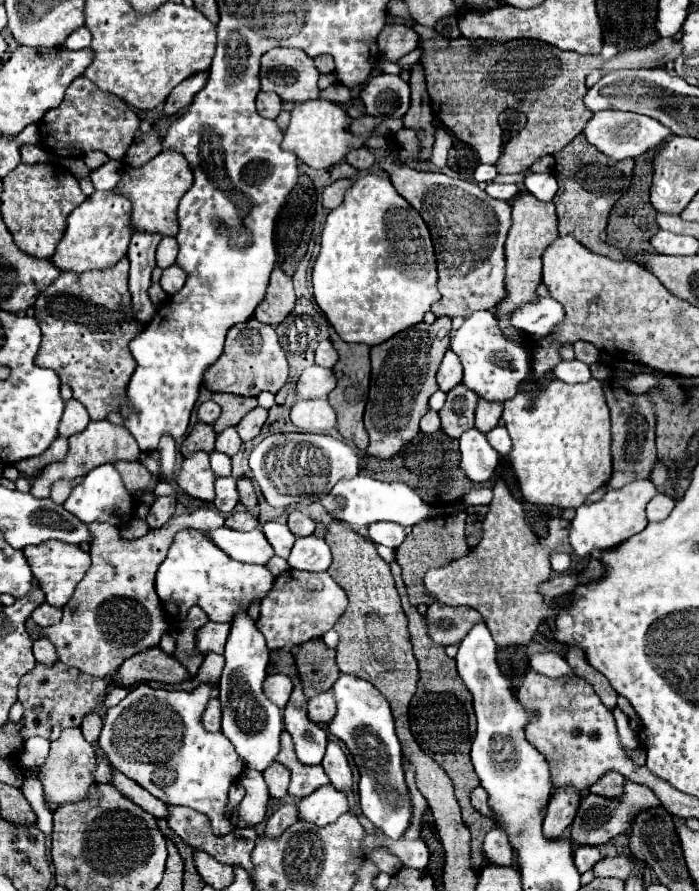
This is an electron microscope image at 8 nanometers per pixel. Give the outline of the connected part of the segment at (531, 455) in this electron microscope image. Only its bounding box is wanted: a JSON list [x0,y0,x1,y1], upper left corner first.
[502,379,612,509]

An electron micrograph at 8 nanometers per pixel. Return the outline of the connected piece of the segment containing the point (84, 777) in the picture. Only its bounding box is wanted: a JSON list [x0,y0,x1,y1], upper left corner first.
[38,729,96,807]

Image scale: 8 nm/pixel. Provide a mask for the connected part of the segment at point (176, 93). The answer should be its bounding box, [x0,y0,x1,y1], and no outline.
[164,71,208,117]

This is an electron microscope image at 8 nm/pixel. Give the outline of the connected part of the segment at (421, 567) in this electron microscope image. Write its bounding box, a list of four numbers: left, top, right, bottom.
[396,511,468,607]

